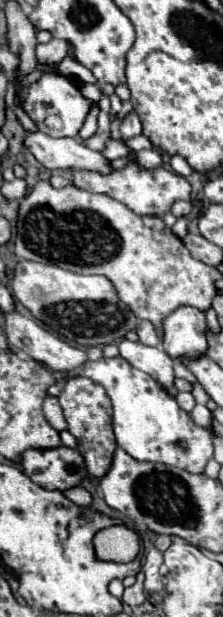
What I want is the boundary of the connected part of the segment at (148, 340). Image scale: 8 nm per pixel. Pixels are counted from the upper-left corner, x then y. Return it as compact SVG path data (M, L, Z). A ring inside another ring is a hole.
M142 320L142 322L138 324L136 334L138 334L140 342L142 342L142 344L146 344L146 346L156 346L156 344L158 344L156 330L154 330L154 326L152 326L150 322L146 322L146 320Z

